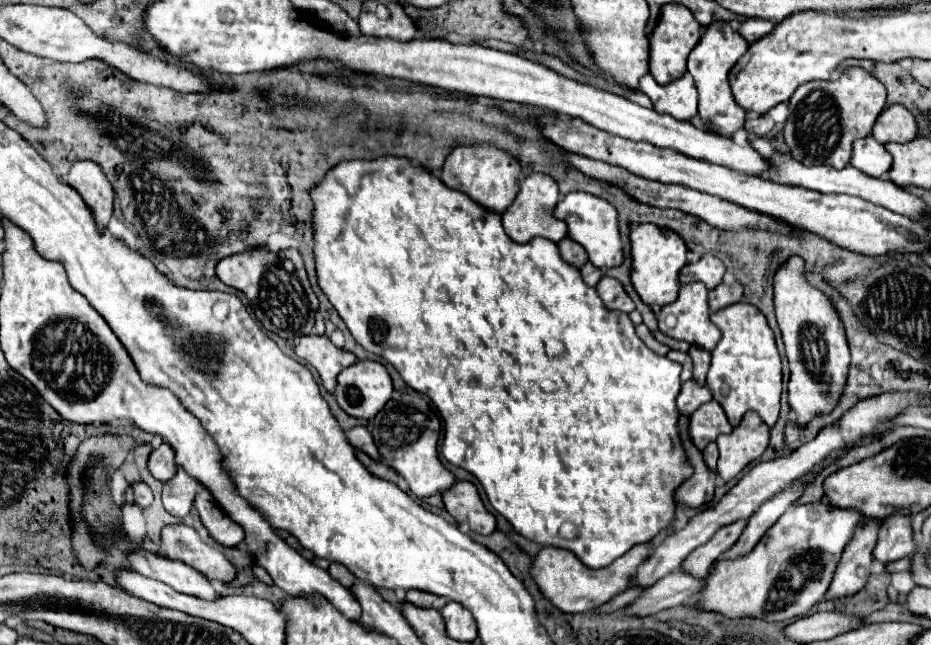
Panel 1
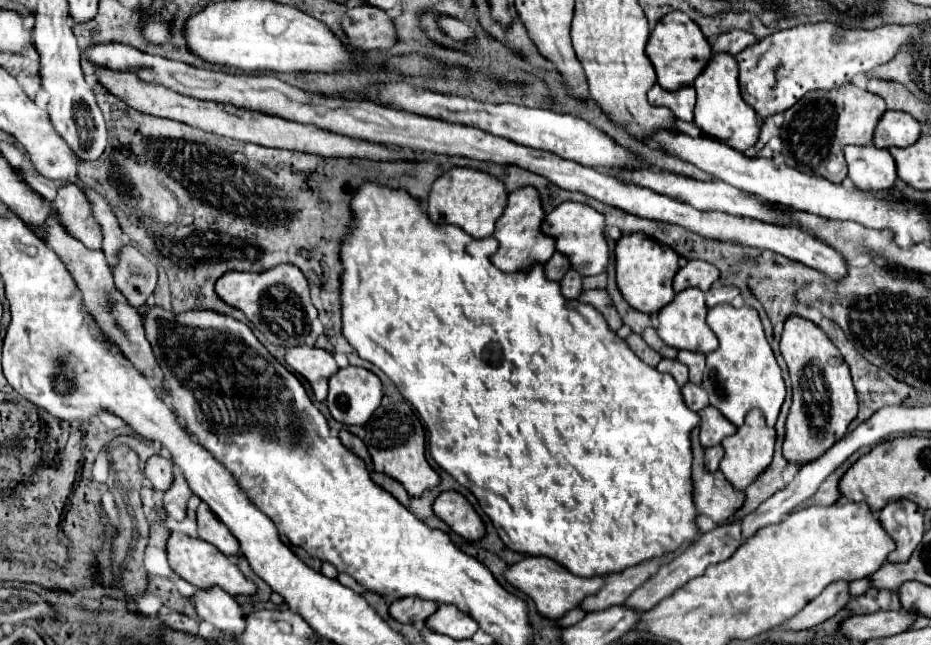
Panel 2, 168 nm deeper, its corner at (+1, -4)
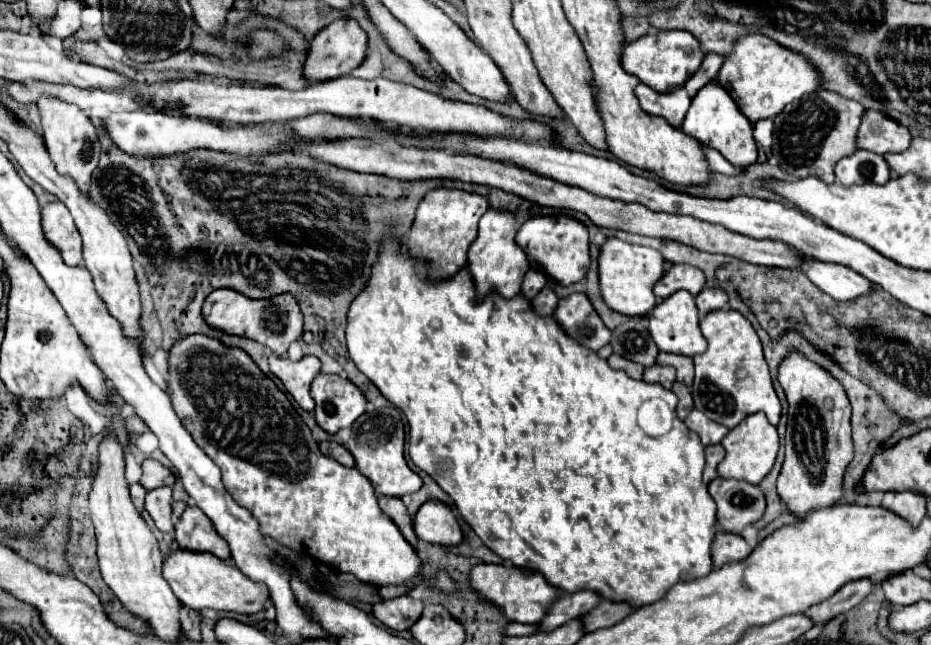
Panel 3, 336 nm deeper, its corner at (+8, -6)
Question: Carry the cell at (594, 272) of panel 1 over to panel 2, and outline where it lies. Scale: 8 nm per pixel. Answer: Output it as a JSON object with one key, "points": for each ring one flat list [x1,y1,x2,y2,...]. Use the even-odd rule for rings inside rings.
{"points":[[569,270,561,280,561,292,565,298,577,298,583,292,583,276,575,270]]}

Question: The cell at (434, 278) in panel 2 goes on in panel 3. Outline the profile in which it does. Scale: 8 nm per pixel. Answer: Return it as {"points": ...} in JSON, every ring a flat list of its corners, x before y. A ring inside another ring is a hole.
{"points":[[386,236,366,290,350,306,346,340,350,358,358,370,370,378,382,396,406,414,410,426,410,460,440,484,440,488,454,500,462,518,500,558,510,560,514,566,540,572,550,586,564,592,594,590,606,600,626,602,632,610,662,598,662,594,674,586,682,574,706,576,714,570,710,546,716,536,716,504,708,494,708,486,702,482,706,464,704,446,700,444,698,434,678,420,676,396,658,384,632,380,626,372,612,370,606,360,596,356,596,352,586,350,568,338,552,316,538,316,532,310,530,300,520,294,512,300,490,294,484,302,476,304,474,282,466,270,460,270,454,278,440,284,420,280,414,272,412,258,402,252,400,244,396,244,392,236]]}

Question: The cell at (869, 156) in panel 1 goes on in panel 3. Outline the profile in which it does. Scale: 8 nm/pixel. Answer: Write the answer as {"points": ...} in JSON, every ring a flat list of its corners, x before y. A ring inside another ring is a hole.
{"points":[[856,150,852,156,842,158,836,168,836,178,842,186,852,184,884,184,890,180,890,168,880,154,868,150]]}

